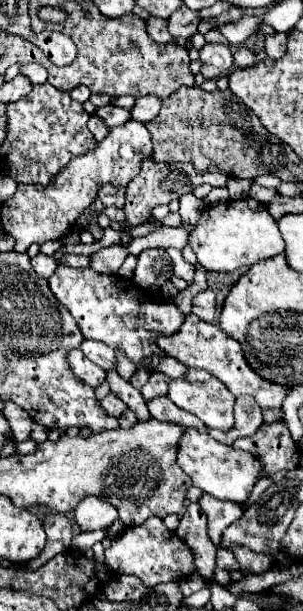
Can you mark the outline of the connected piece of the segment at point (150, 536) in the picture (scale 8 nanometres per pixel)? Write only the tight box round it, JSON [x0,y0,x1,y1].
[106,518,196,588]

